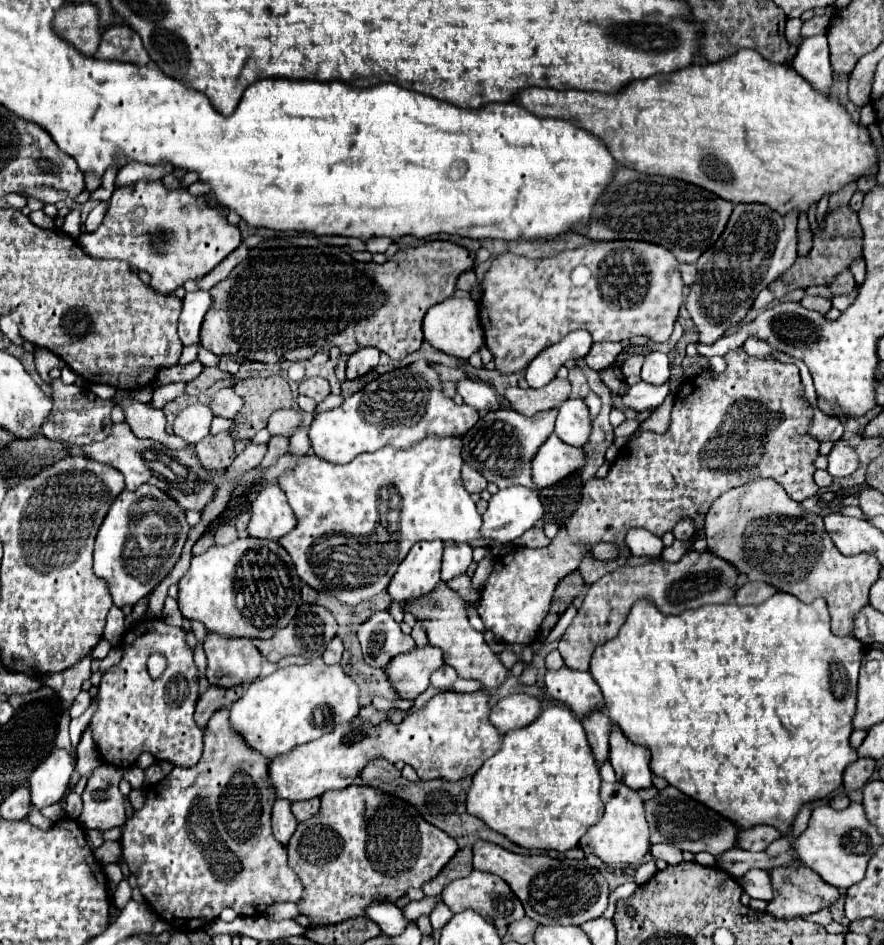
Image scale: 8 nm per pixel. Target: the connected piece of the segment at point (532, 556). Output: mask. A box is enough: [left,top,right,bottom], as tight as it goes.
[478,526,586,644]

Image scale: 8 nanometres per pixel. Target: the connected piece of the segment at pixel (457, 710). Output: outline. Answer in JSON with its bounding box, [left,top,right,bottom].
[270,690,502,802]

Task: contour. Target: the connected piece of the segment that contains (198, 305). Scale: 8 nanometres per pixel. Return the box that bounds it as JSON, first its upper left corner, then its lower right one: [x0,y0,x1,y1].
[178,290,212,346]

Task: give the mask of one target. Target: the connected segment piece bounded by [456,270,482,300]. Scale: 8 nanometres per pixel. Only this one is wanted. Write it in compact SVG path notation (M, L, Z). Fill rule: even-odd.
M470 270L470 272L464 272L460 278L458 278L458 284L456 284L460 290L466 290L472 294L474 300L480 300L482 296L482 290L480 290L480 284L476 280L476 274Z

